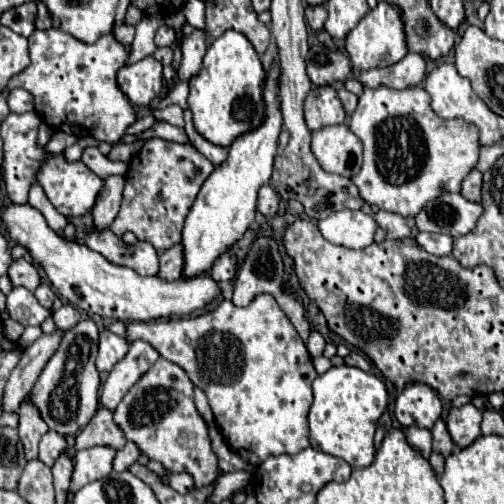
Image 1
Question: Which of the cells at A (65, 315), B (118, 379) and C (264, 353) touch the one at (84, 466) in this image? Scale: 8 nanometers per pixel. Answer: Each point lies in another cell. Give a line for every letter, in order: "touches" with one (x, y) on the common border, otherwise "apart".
A: apart
B: apart
C: apart

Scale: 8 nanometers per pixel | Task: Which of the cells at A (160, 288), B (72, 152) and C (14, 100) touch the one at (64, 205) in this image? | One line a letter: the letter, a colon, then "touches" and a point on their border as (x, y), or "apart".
A: touches (18, 203)
B: touches (68, 160)
C: touches (21, 113)

